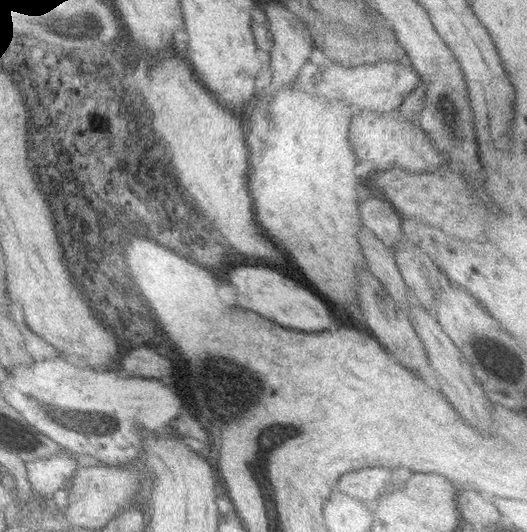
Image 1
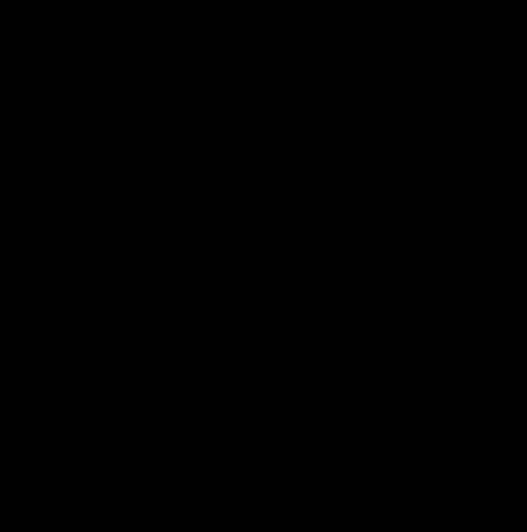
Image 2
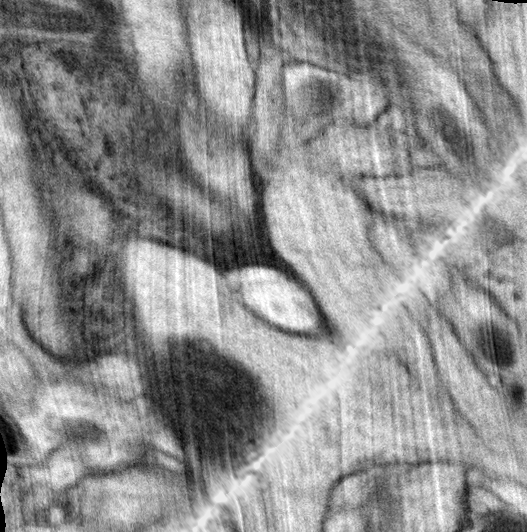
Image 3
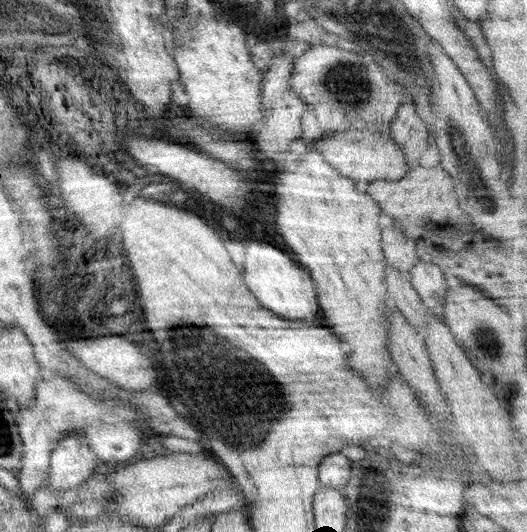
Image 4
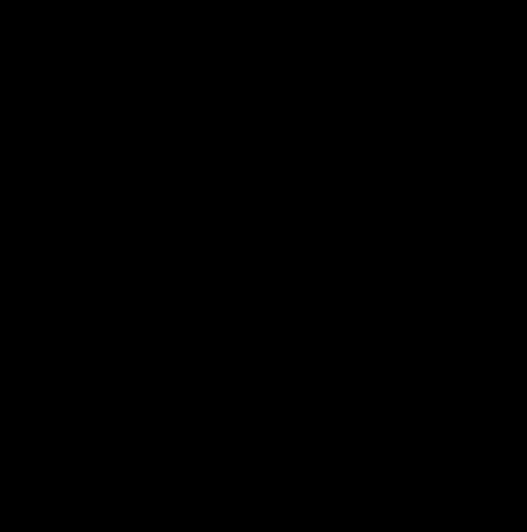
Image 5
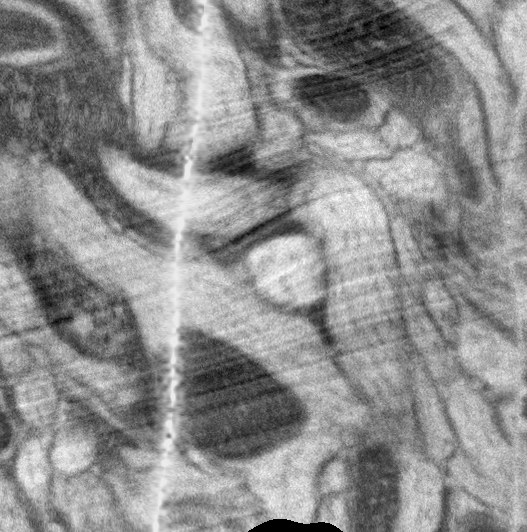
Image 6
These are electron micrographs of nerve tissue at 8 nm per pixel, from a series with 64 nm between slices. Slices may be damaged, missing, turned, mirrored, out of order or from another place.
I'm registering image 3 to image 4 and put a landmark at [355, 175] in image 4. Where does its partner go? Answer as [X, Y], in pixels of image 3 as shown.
[333, 174]

